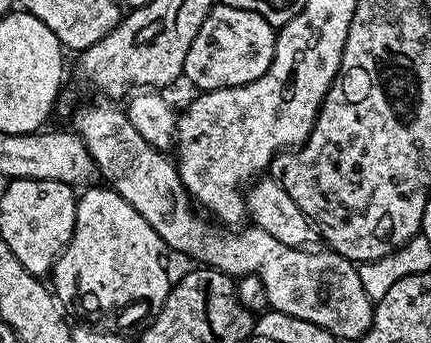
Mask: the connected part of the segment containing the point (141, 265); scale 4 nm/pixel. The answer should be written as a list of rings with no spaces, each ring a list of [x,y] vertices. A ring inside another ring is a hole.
[[[103,184],[98,185],[92,185],[87,188],[92,190],[84,189],[78,195],[73,236],[55,262],[55,268],[49,275],[49,282],[52,282],[50,285],[60,303],[80,306],[91,314],[115,314],[111,318],[115,326],[127,326],[130,322],[146,323],[162,308],[173,285],[172,279],[167,279],[167,266],[163,263],[165,243],[147,223],[145,216],[141,216],[141,212],[133,208],[133,204],[125,201],[116,190]]]

